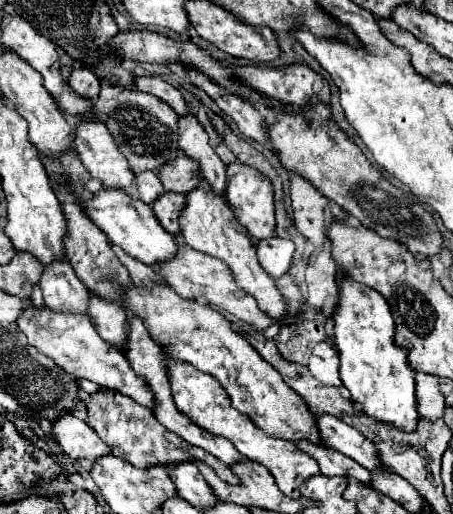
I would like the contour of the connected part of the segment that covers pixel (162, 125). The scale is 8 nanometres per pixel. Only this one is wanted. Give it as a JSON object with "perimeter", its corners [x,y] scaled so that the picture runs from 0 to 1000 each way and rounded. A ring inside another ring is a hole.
{"perimeter":[[[225,165],[225,177],[216,193],[208,196],[208,228],[225,235],[247,267],[256,270],[260,294],[274,298],[274,305],[287,317],[287,329],[300,340],[300,368],[305,383],[318,395],[336,395],[344,383],[353,383],[366,368],[344,344],[344,329],[362,321],[362,313],[375,313],[393,302],[393,263],[389,263],[389,235],[384,212],[366,204],[362,196],[349,196],[336,181],[313,181],[313,177],[291,177],[291,173],[260,173],[260,165]],[[366,290],[366,302],[362,302]],[[322,333],[322,337],[309,337]]]}

